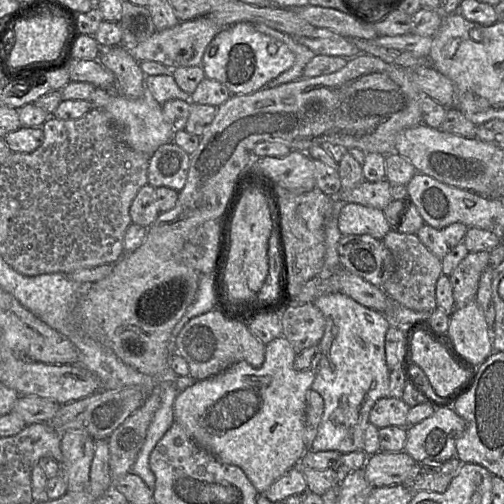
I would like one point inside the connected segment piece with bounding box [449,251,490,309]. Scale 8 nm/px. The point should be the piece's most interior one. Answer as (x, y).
(464, 279)

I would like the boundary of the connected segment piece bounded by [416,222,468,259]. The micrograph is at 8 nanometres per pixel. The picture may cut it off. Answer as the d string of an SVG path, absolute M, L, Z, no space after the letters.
M460 222L453 223L442 229L424 224L416 233L420 241L439 259L442 259L457 244L463 242L468 227Z

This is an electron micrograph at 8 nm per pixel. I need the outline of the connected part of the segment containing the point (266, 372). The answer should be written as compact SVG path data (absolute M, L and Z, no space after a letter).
M276 338L266 344L265 360L261 367L254 368L246 361L239 361L215 376L198 380L179 392L174 401L174 420L200 447L219 461L240 467L259 494L264 494L276 480L297 466L306 451L305 401L315 379L315 371L296 370L296 357L286 338Z

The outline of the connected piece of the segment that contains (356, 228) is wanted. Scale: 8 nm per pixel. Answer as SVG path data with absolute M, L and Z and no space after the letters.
M354 202L345 203L340 208L337 219L342 236L370 235L382 240L391 230L383 210Z

